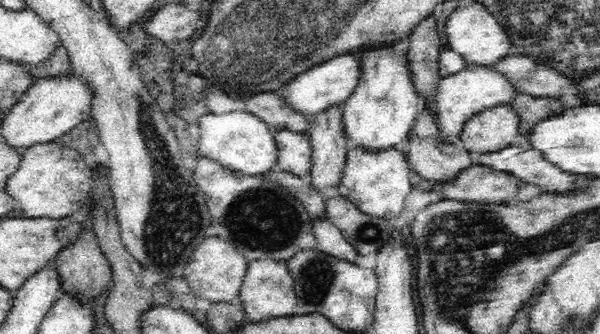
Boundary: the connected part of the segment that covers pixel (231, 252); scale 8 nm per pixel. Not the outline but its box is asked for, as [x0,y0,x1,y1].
[183,235,249,303]

